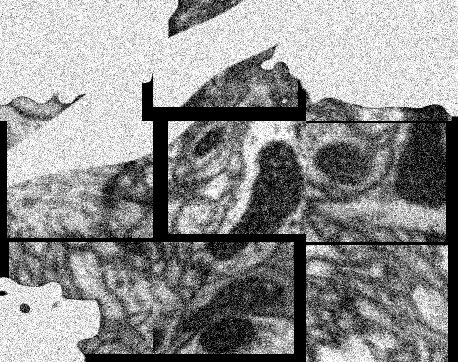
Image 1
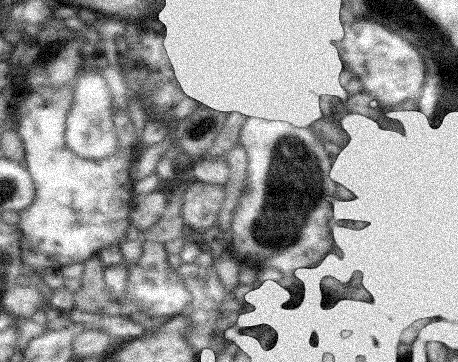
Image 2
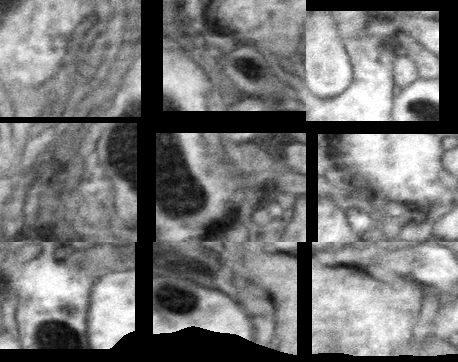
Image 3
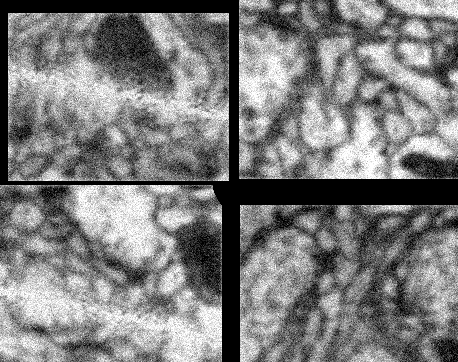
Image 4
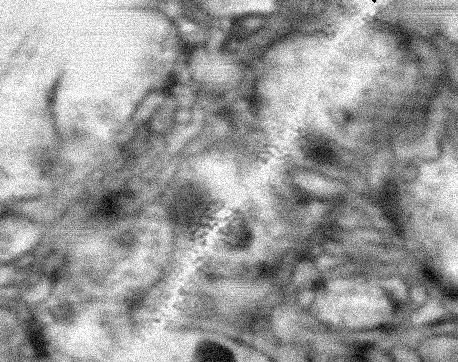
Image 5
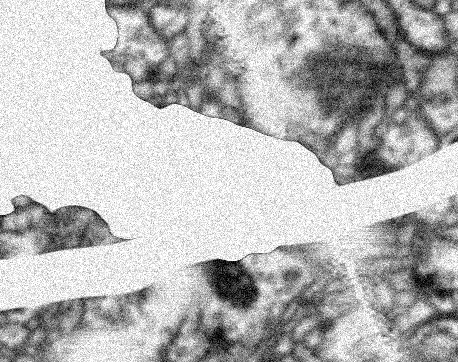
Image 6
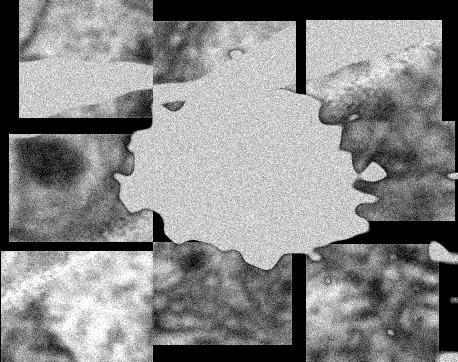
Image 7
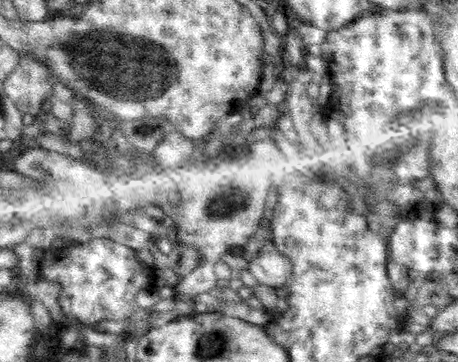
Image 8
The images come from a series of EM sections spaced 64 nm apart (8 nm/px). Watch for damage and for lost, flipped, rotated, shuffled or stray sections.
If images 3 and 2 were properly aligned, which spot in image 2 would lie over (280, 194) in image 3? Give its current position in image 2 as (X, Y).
(178, 240)

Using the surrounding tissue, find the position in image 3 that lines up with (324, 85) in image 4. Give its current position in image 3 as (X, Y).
(329, 30)

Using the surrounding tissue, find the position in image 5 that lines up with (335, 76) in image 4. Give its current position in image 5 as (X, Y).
(432, 92)

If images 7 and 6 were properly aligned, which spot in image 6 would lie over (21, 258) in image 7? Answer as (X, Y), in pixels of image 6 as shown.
(40, 244)

